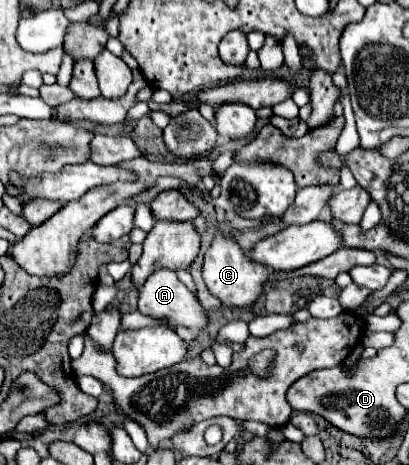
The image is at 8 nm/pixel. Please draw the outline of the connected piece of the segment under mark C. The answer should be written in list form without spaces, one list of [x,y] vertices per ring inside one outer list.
[[[216,225],[214,243],[212,243],[210,251],[206,251],[206,255],[204,255],[202,273],[204,273],[204,281],[210,289],[210,293],[214,297],[218,297],[224,307],[240,307],[240,309],[256,305],[256,301],[264,293],[264,283],[270,277],[268,267],[264,267],[260,263],[252,263],[252,259],[248,259],[248,253],[244,253],[238,247],[238,243],[234,243],[234,239],[226,239],[226,231],[222,231],[218,225]]]

